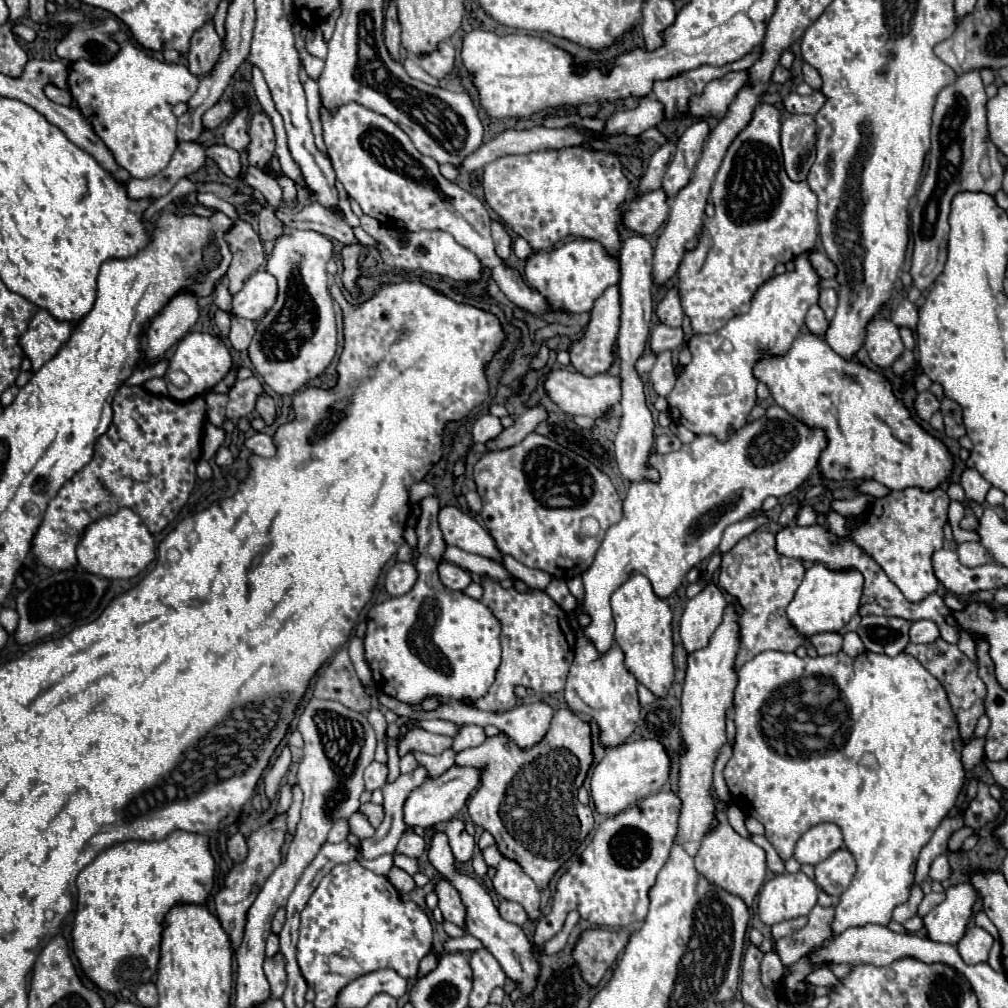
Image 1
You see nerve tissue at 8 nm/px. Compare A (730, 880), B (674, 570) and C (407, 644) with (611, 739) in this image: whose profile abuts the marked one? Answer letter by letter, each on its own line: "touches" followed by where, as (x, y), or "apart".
A: apart
B: touches (594, 645)
C: apart

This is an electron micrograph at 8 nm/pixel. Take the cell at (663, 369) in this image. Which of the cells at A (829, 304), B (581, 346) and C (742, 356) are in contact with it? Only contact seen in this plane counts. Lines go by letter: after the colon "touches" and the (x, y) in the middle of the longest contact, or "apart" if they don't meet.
A: apart
B: apart
C: touches (674, 384)

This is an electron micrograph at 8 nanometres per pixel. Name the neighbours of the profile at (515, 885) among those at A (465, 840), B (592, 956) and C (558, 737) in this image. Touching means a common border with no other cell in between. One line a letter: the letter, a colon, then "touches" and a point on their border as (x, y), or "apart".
A: apart
B: apart
C: touches (524, 872)

